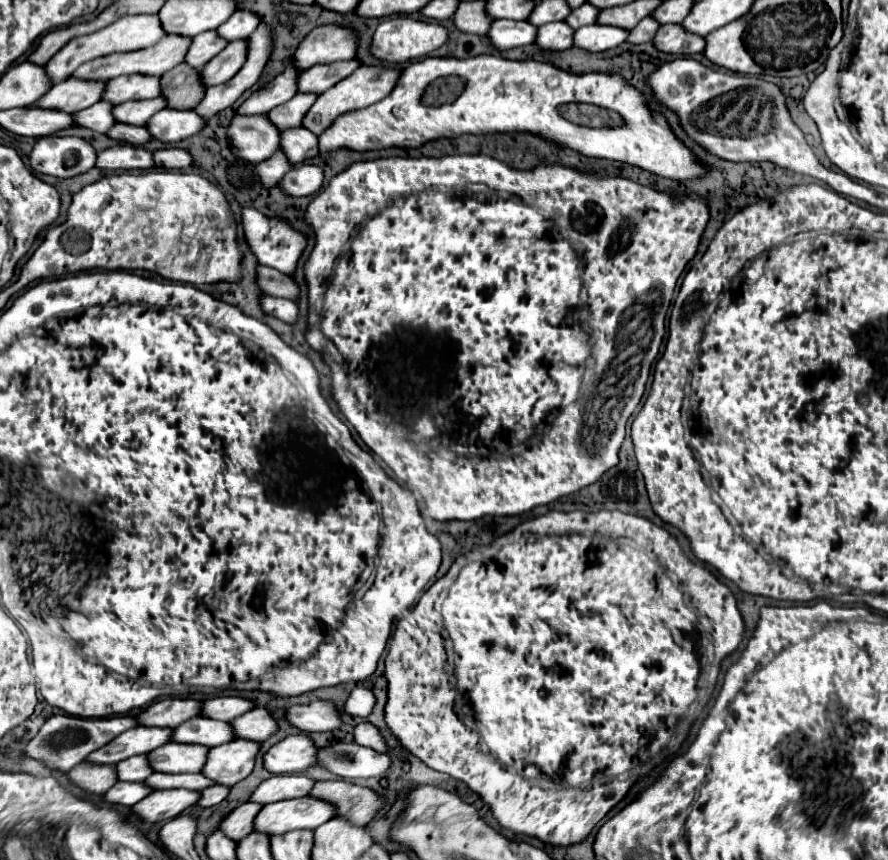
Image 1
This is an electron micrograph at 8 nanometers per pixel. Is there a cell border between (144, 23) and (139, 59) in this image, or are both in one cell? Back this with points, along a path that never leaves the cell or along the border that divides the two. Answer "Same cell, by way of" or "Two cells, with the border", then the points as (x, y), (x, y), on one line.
Two cells, with the border (112, 54), (149, 48), (149, 46), (154, 46), (157, 42), (160, 42), (161, 38), (164, 38), (166, 34)

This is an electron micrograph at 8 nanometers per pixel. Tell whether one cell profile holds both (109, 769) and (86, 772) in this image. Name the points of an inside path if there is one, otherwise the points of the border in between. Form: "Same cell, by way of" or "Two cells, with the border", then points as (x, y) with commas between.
Same cell, by way of (98, 774)

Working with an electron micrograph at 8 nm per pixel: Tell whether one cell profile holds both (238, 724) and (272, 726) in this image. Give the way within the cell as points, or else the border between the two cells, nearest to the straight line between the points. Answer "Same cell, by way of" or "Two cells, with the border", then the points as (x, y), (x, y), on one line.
Same cell, by way of (255, 724)

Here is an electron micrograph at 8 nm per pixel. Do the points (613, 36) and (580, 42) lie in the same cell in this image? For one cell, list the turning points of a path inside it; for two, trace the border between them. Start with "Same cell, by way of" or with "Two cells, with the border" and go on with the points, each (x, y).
Same cell, by way of (607, 33)

